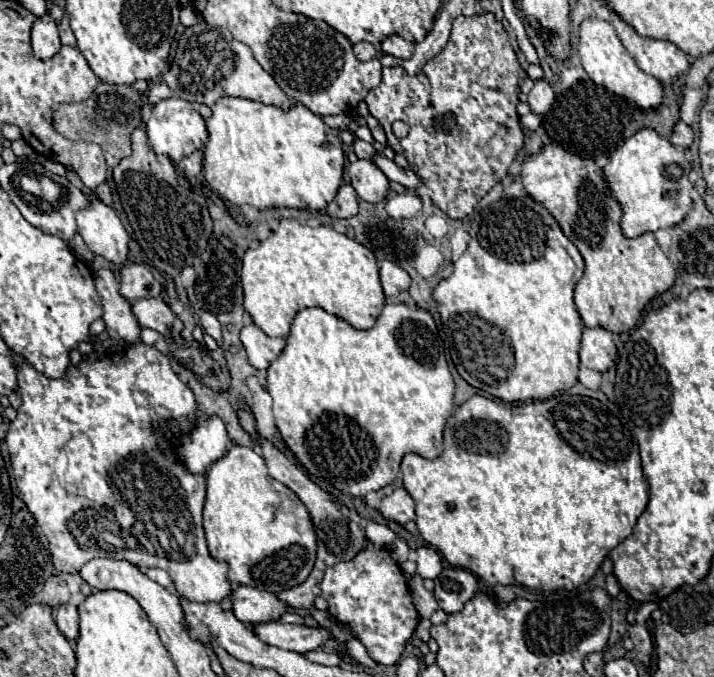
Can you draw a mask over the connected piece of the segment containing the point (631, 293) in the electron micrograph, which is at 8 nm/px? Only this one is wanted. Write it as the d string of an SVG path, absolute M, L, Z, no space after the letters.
M547 144L541 148L539 154L535 154L529 162L523 162L519 180L523 182L529 196L533 196L537 202L541 202L561 224L563 232L569 236L569 240L579 248L583 260L585 260L585 274L575 286L575 306L577 312L587 328L609 328L613 334L629 332L637 326L643 308L661 292L667 292L675 284L675 268L671 266L669 258L661 252L651 232L639 236L639 238L625 238L621 234L621 208L615 202L615 198L609 192L607 182L603 180L601 168L589 160L579 158L575 154L569 154L561 146Z

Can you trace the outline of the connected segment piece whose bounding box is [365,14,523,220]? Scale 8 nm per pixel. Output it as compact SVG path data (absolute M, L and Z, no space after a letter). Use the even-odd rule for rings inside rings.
M481 14L473 18L459 16L453 22L451 38L443 52L431 58L417 76L409 76L401 66L383 68L381 84L369 90L365 98L371 116L379 120L387 140L401 146L411 170L433 192L433 204L449 218L457 220L473 212L479 198L509 174L509 166L523 146L523 128L515 112L519 72L521 68L515 50L493 14ZM395 120L409 124L409 134L401 140L391 130Z

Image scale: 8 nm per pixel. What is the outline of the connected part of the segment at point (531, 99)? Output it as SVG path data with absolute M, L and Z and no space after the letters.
M537 80L531 92L527 94L527 104L533 114L547 114L547 110L553 104L553 88L549 86L547 80Z

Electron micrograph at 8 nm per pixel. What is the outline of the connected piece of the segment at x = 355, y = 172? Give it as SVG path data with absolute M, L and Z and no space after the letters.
M357 160L349 166L349 178L357 196L365 202L377 204L389 192L389 180L371 160Z

